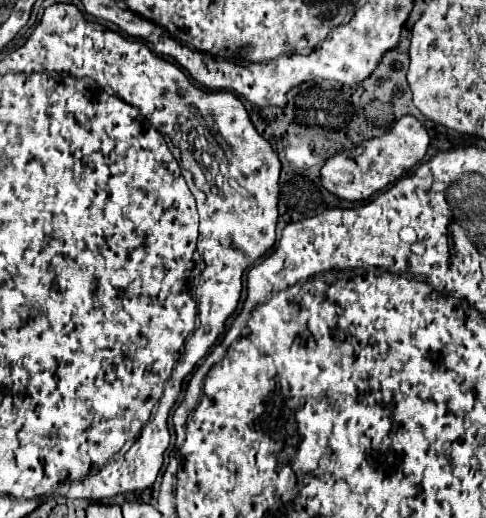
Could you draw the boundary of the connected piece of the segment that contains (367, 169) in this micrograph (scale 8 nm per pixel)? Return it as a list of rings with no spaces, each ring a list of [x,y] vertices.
[[[404,116],[400,122],[396,122],[396,126],[388,134],[384,134],[384,138],[366,140],[354,150],[344,150],[332,156],[320,170],[322,186],[342,200],[350,202],[366,200],[374,192],[398,180],[406,170],[416,166],[424,158],[428,144],[430,138],[422,124],[414,116]]]

